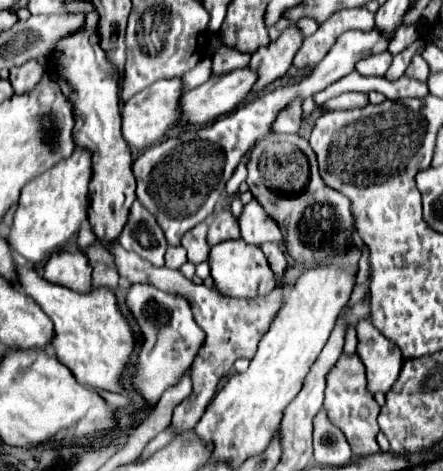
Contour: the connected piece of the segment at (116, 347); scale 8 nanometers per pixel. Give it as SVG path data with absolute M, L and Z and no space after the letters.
M18 266L16 282L24 294L32 296L34 302L54 324L52 350L64 366L68 366L76 380L86 388L102 388L110 392L122 392L122 376L126 360L134 348L134 336L128 326L126 314L120 310L116 296L108 288L94 288L92 292L72 292L50 284L40 276L36 268Z

